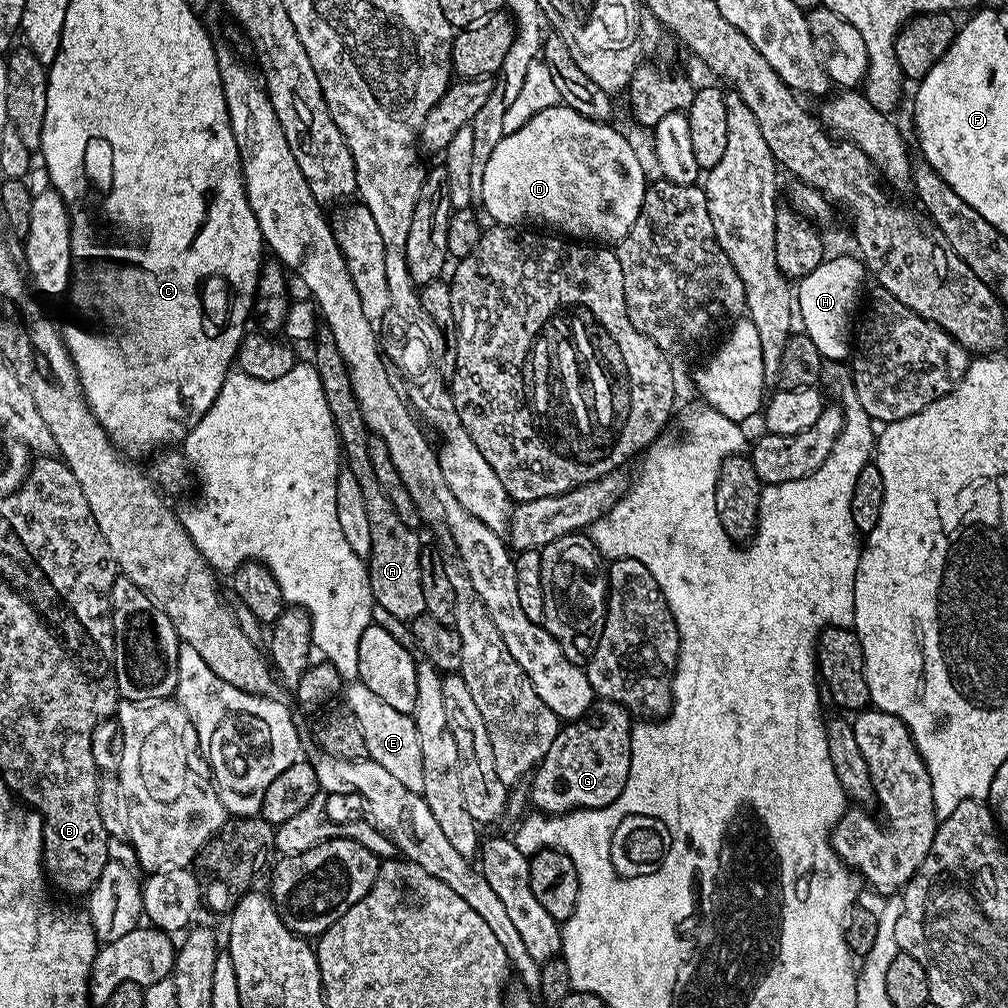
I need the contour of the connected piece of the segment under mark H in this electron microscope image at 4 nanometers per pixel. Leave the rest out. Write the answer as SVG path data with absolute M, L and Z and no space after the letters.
M855 255L836 256L825 259L818 270L810 270L810 274L798 281L794 292L794 304L798 309L798 320L804 323L803 335L818 346L820 355L825 361L847 361L850 356L850 341L854 336L854 320L856 303L860 300L860 291L864 288L866 269Z

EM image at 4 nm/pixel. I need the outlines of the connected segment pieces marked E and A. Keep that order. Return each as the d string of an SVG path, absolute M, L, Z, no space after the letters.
M352 682L343 689L347 711L354 714L358 726L362 730L362 738L366 742L367 759L373 760L385 770L390 770L395 778L406 786L407 790L422 793L422 749L418 743L418 730L411 716L394 710L387 702L382 702L370 686Z
M330 338L317 339L314 363L318 370L318 378L322 382L322 390L326 394L326 406L330 406L330 414L336 423L346 466L358 478L358 487L362 490L362 498L366 505L366 515L370 518L370 554L366 557L368 565L368 581L375 604L382 606L390 614L400 620L411 621L425 615L426 598L422 595L422 566L420 565L420 532L406 526L402 518L398 518L398 510L386 498L378 477L370 466L368 441L370 433L368 423L362 418L362 410L358 406L358 398L354 398L354 386L350 382L350 374L342 354L338 354L338 346Z

